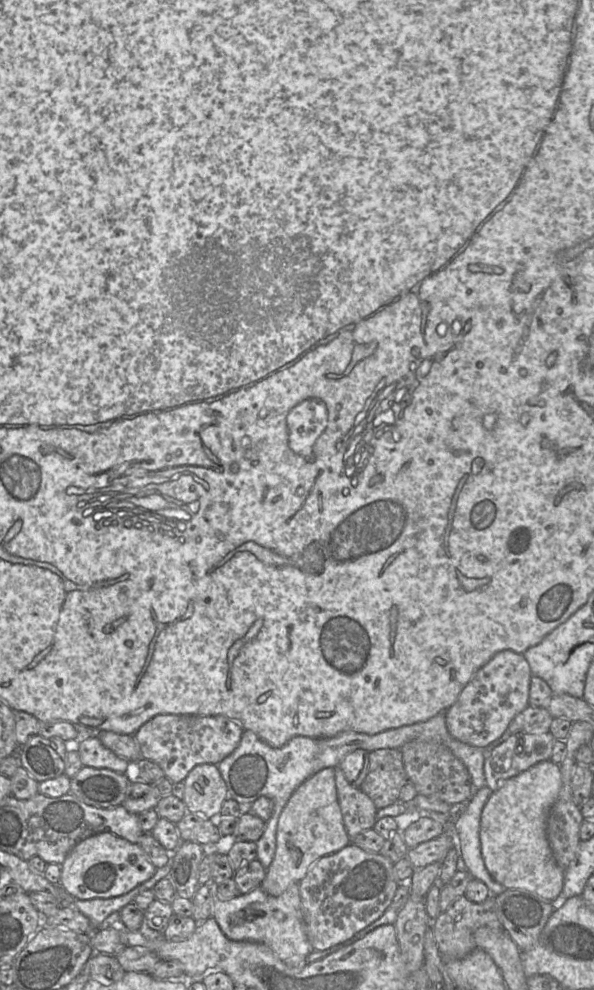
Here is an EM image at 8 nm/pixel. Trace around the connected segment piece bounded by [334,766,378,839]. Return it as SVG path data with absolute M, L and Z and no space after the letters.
M340 767L334 768L338 802L347 834L352 839L373 828L378 809L369 796L349 783Z

